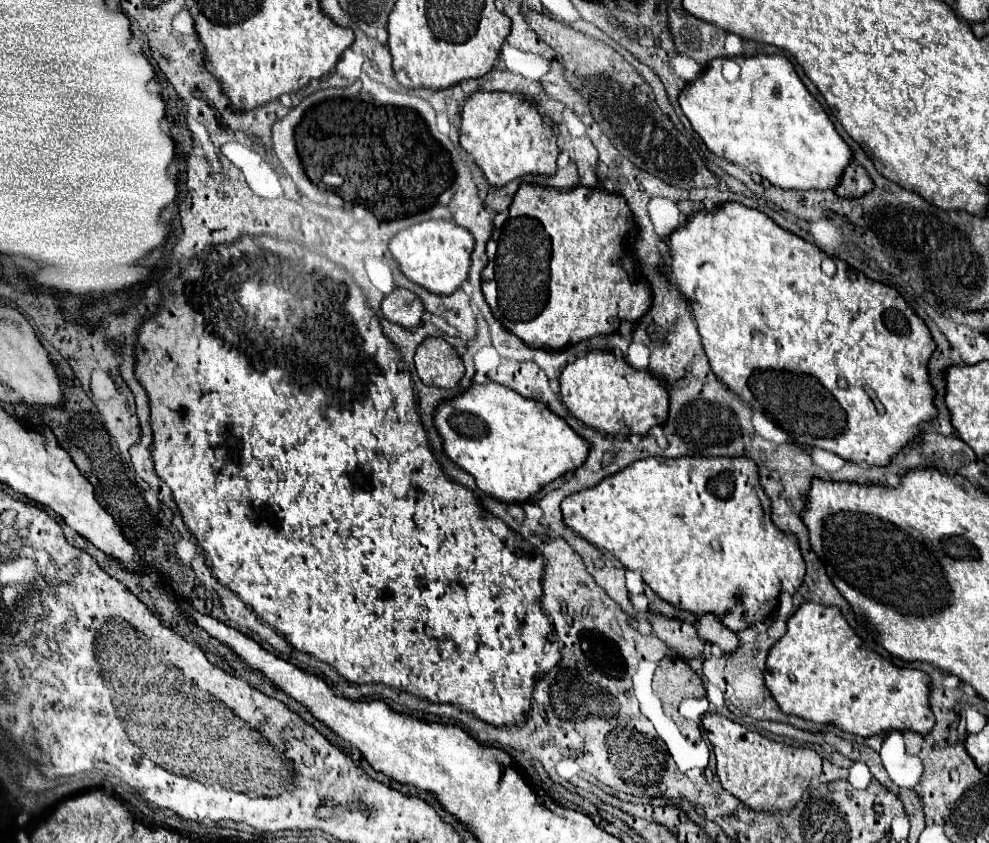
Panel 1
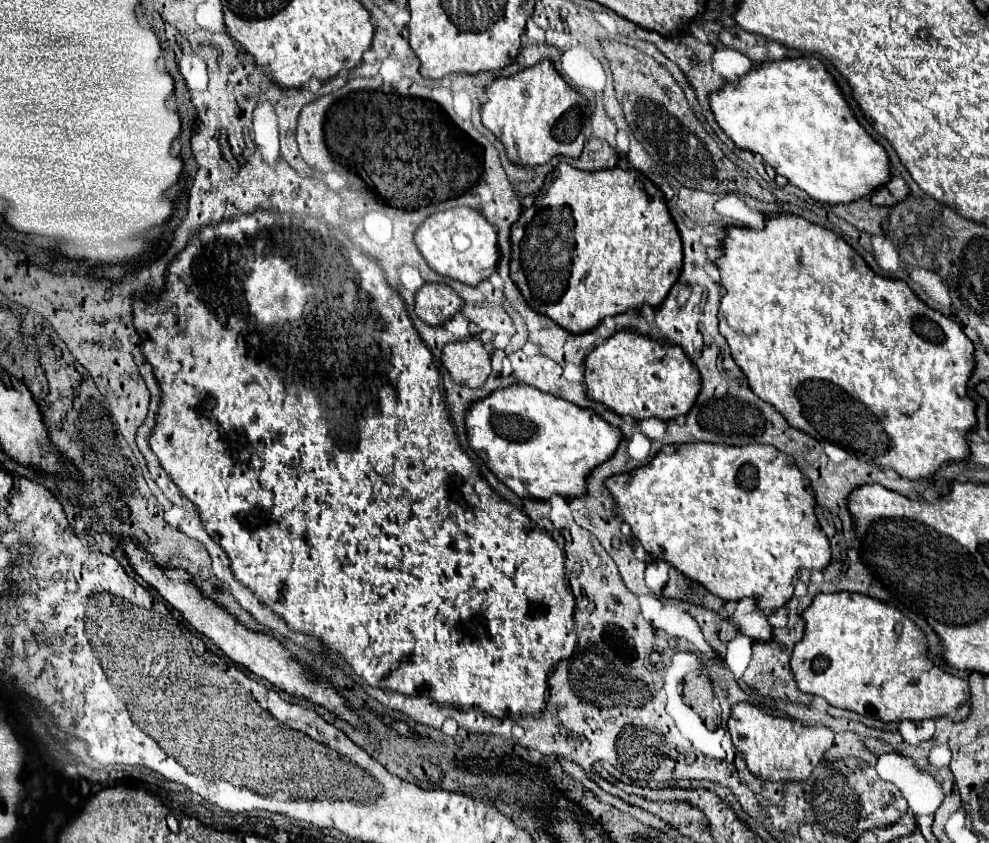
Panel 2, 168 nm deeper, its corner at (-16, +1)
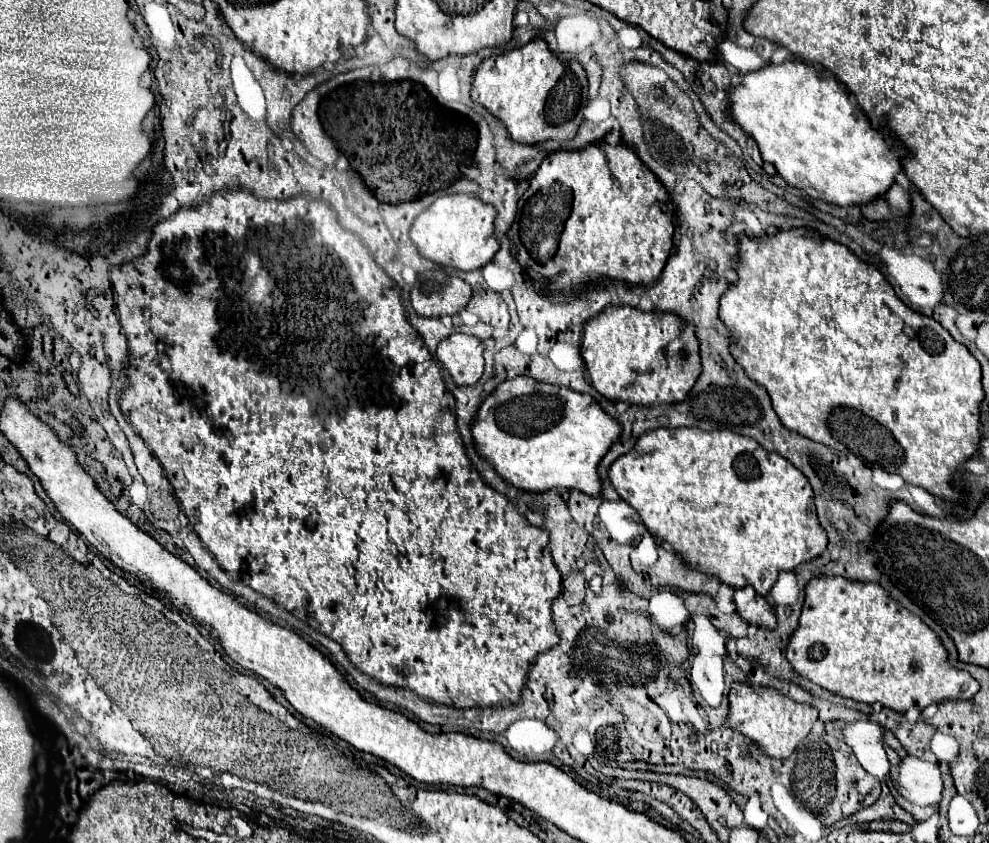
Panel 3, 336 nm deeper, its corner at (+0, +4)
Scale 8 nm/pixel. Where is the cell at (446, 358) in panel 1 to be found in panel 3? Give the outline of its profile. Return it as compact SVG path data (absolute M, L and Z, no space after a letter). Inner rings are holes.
M452 334L440 342L436 358L446 366L456 384L476 384L484 372L482 340L468 334Z

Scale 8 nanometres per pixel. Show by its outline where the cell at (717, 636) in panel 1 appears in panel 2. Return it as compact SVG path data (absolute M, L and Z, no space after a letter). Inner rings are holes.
M744 599L736 605L732 621L736 623L740 633L748 635L754 641L768 641L772 637L772 629L766 621L766 615L750 599Z

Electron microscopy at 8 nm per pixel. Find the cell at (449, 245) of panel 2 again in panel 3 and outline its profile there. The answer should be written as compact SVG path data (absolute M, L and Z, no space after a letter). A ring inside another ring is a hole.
M458 192L436 198L412 224L410 238L418 246L420 254L436 264L454 266L458 270L476 270L492 262L498 252L498 238L494 234L496 208L480 202L478 196Z

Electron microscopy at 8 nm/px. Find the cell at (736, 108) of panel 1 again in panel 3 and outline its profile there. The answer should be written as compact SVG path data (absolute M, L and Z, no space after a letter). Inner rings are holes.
M784 62L784 64L768 64L768 66L760 68L760 70L756 70L756 72L748 72L748 74L742 76L742 82L730 90L730 100L732 100L730 102L732 118L758 142L760 152L762 152L762 158L766 162L772 162L776 166L778 174L790 186L804 190L812 198L820 198L820 200L830 202L830 204L836 204L836 206L844 206L844 208L846 206L862 206L864 202L872 202L872 198L880 198L880 194L884 194L884 190L888 190L888 186L892 186L896 174L902 172L902 160L908 156L908 150L904 148L904 144L886 128L884 122L882 122L882 130L880 128L874 128L866 114L860 109L856 109L856 106L852 104L850 94L842 86L842 82L830 70L820 68L820 66L814 66L814 64L806 64L806 62Z

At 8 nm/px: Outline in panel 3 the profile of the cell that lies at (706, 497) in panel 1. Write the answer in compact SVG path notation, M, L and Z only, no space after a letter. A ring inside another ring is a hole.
M654 428L644 432L636 446L610 466L612 486L640 514L646 530L670 544L686 566L716 576L732 588L754 586L764 596L780 570L792 570L820 556L828 538L816 518L814 492L806 476L784 456L764 450L748 436L730 430L706 432L700 428Z

